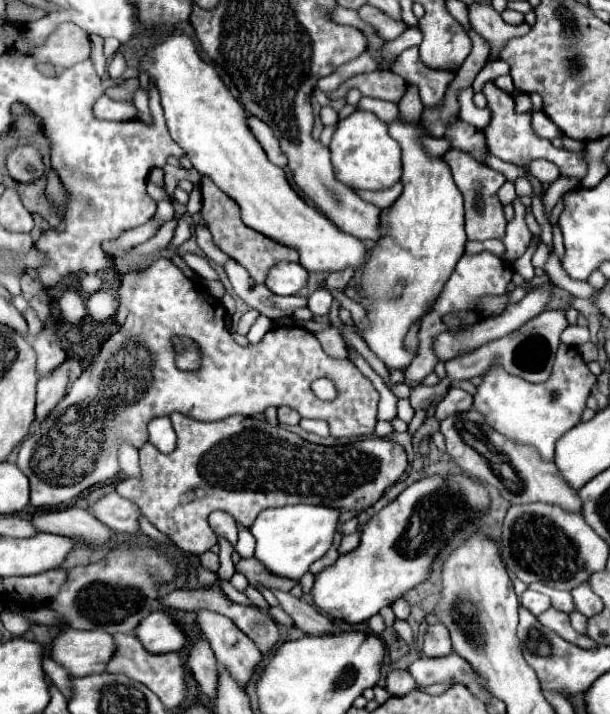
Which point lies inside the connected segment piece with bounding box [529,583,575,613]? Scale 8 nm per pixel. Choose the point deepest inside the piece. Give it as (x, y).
(561, 600)

